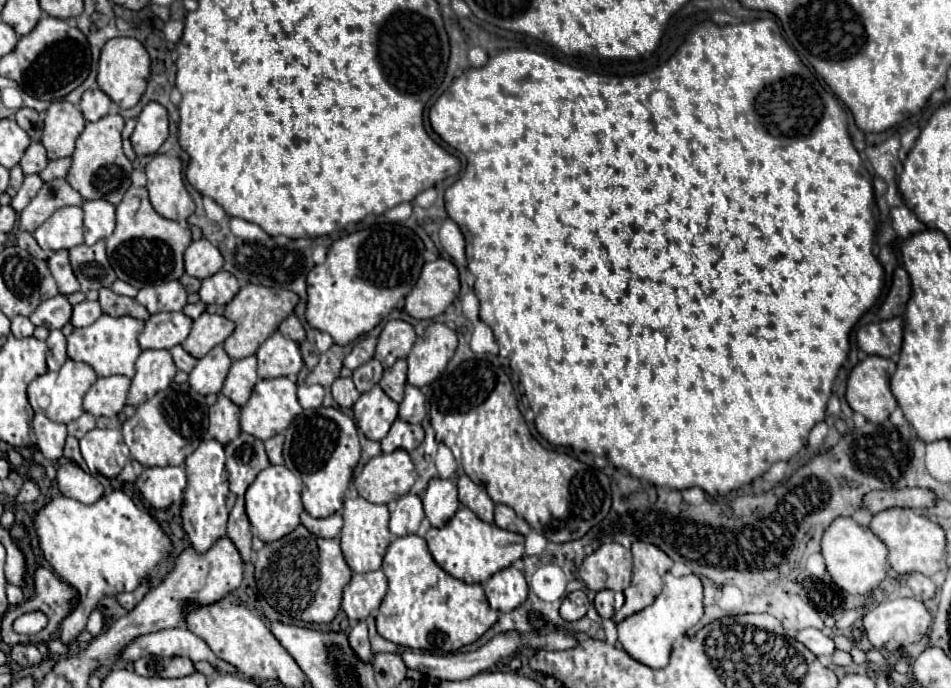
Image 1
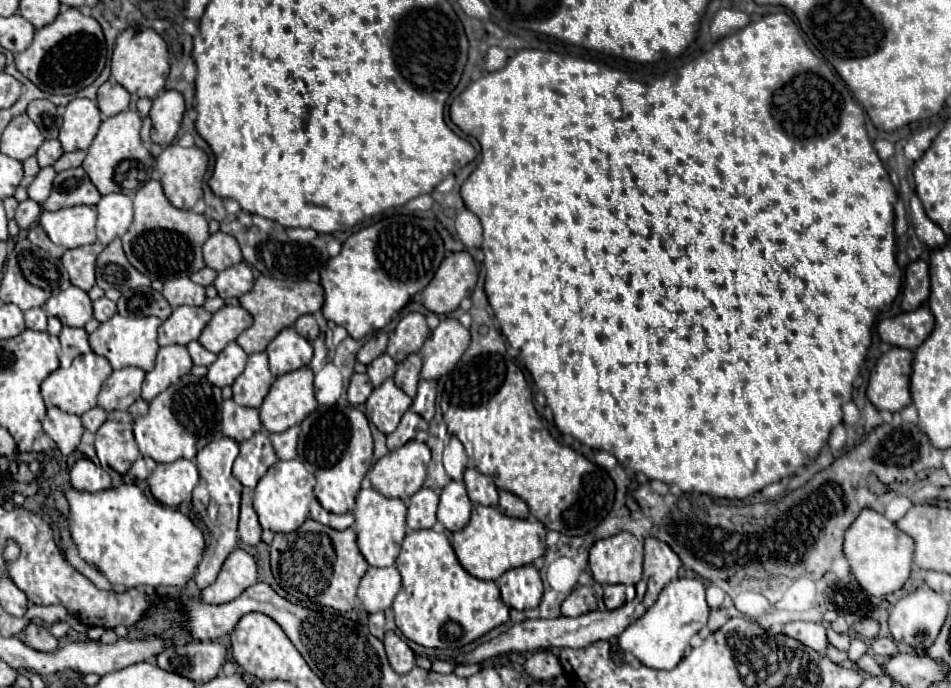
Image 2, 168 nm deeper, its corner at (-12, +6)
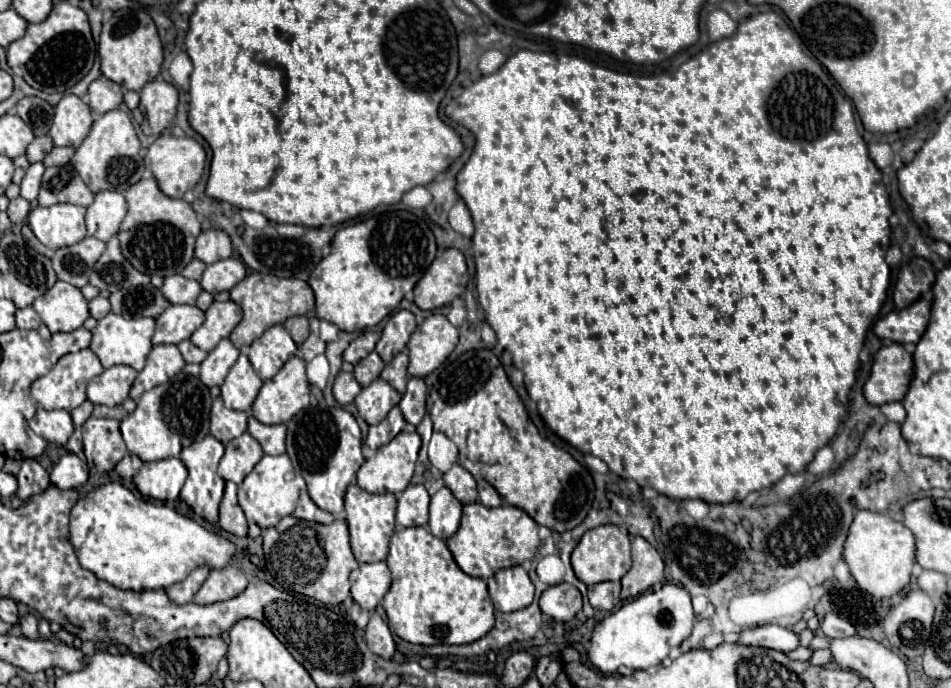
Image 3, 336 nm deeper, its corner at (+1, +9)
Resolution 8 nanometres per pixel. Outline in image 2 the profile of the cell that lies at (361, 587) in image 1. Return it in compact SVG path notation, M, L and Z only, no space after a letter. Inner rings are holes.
M395 565L383 569L369 567L361 579L357 597L367 613L377 613L391 607L399 589L401 589L401 575Z

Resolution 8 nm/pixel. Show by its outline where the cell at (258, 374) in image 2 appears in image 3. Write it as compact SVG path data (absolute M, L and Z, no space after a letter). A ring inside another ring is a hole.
M242 352L236 364L230 368L224 384L220 386L222 390L220 396L228 408L250 412L260 386L262 386L260 376L254 372L248 356Z

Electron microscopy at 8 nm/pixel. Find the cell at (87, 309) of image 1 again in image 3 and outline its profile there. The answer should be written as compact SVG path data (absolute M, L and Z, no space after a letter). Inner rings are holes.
M96 296L94 300L88 302L88 308L90 308L90 316L100 320L110 312L110 302L106 298L102 298L102 296Z

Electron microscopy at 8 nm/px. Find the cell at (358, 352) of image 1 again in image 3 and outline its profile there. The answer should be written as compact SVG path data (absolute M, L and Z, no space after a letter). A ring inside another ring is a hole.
M372 330L362 332L362 334L360 334L356 340L352 340L352 342L348 344L348 348L344 350L344 360L350 362L350 364L356 364L358 360L366 358L366 356L374 350L378 338L380 338L380 336L378 336L376 332L372 332Z

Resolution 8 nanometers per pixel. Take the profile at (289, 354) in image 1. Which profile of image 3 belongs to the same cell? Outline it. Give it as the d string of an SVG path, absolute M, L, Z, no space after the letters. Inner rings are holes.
M284 326L268 328L248 348L248 358L262 380L272 378L294 354L296 354L296 344L292 336L284 330Z

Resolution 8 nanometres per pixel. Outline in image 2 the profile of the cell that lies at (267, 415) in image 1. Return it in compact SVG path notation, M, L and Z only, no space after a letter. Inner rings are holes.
M301 367L275 379L269 395L259 407L259 413L267 431L281 433L293 425L299 425L315 409L313 371L309 367Z

